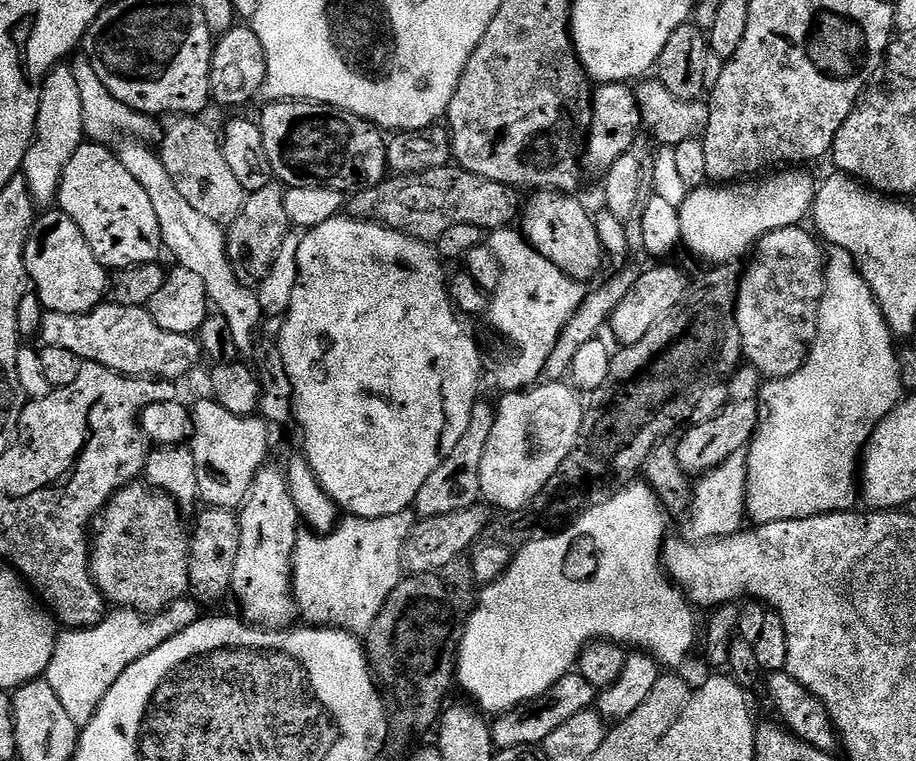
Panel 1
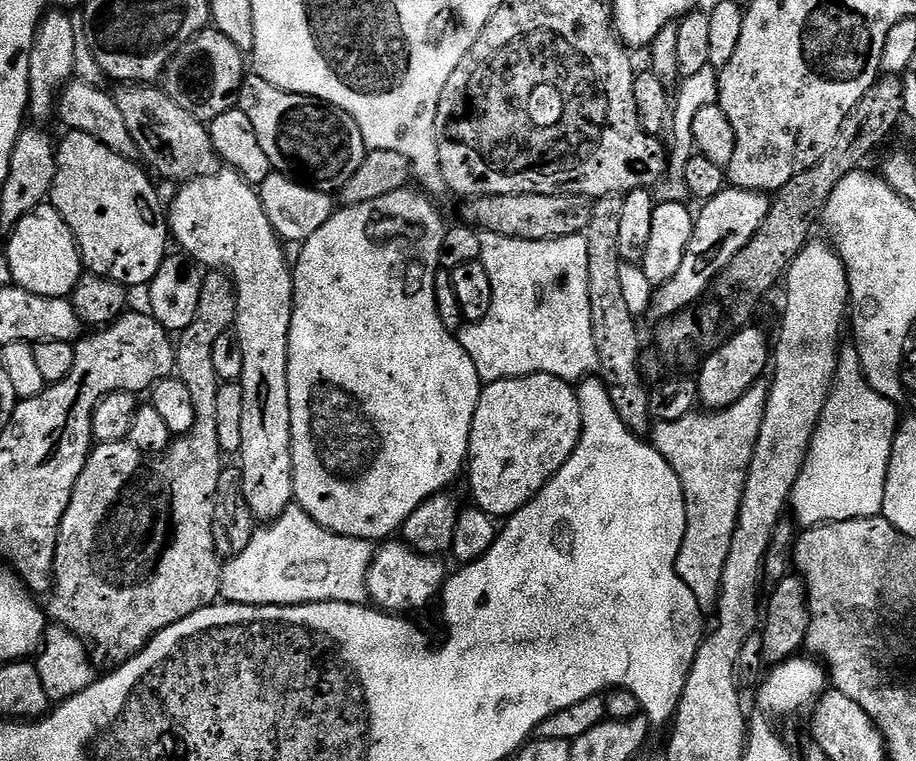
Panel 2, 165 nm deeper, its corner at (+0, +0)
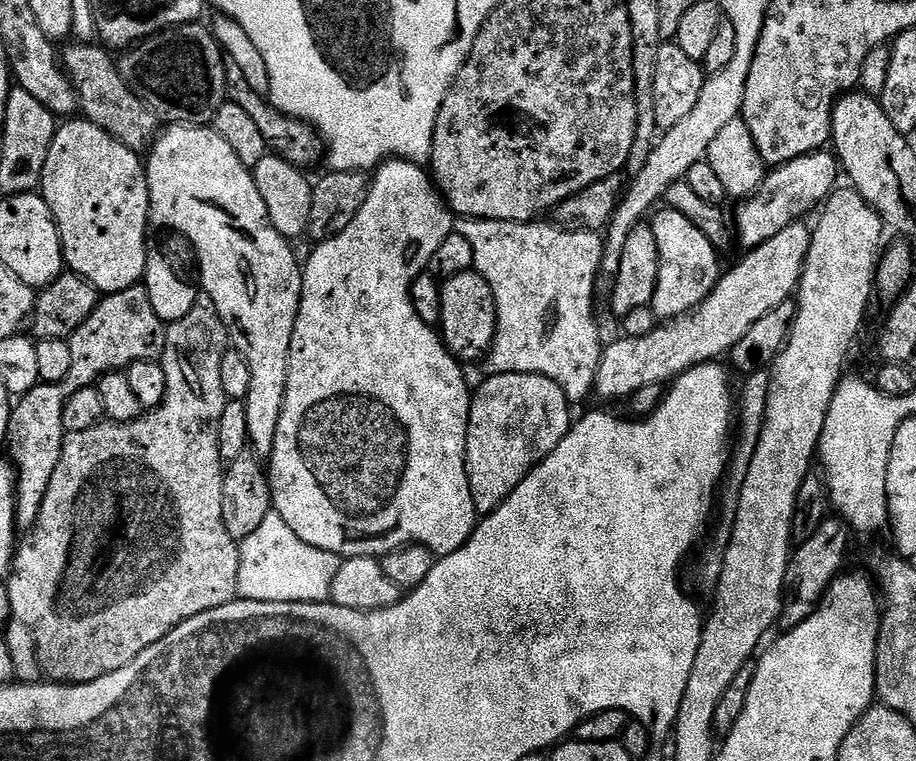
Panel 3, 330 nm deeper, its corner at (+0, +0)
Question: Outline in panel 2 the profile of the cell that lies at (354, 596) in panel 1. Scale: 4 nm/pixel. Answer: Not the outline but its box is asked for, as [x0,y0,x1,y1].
[221,502,377,605]

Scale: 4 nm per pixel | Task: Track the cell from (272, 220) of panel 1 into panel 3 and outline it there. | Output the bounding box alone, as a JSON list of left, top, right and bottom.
[6,294,240,684]

